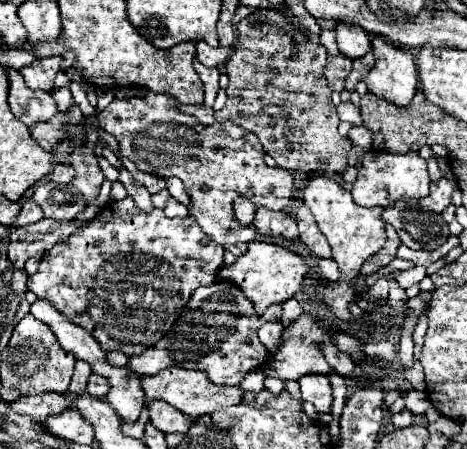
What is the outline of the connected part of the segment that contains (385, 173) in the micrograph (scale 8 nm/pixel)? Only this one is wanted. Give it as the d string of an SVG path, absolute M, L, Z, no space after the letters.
M371 150L361 160L359 176L355 184L351 186L353 200L361 206L393 206L395 202L403 198L421 200L429 194L429 174L427 174L427 162L417 152L407 154L391 154L385 150Z

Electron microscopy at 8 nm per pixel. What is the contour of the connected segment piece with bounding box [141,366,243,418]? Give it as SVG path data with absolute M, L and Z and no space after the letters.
M179 366L165 368L163 372L159 372L155 376L143 376L141 378L141 388L143 388L147 400L165 400L171 406L175 406L177 410L181 410L183 414L191 416L191 418L201 416L201 414L211 414L215 410L239 404L243 400L241 386L217 386L217 384L209 382L205 372L185 370L185 368L179 368Z

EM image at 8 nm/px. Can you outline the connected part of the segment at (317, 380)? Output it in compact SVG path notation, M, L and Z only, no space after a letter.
M309 374L309 376L303 376L299 380L299 384L301 384L303 400L311 402L319 414L331 412L331 406L333 406L333 390L331 390L331 382L329 382L327 376Z

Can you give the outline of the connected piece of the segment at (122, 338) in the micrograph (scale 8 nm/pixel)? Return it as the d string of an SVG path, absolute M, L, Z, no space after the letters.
M127 196L103 206L83 228L45 252L39 270L29 278L27 288L35 292L37 298L43 296L51 300L57 310L83 326L105 352L119 350L131 358L143 354L143 350L155 346L155 342L163 338L185 308L193 290L213 284L221 266L223 246L207 238L207 234L199 230L195 218L167 218L161 210L145 214L135 206L133 198Z

